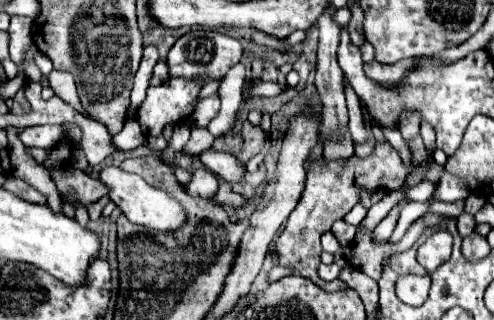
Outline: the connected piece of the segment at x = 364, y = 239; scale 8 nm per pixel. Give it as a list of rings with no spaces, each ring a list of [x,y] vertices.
[[[358,230],[356,238],[352,242],[354,250],[354,268],[362,270],[370,278],[380,278],[380,272],[384,270],[384,256],[392,256],[394,246],[390,242],[378,244],[374,242],[372,232]]]

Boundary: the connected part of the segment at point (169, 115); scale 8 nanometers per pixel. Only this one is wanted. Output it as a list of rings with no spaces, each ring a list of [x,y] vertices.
[[[168,80],[160,86],[150,86],[146,100],[136,112],[142,132],[146,136],[158,136],[168,122],[188,120],[200,88],[200,84],[186,80]]]

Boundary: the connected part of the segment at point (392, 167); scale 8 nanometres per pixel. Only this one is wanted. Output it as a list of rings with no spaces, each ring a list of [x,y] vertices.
[[[414,138],[410,144],[410,150],[414,154],[414,166],[406,168],[396,152],[396,148],[392,148],[388,142],[380,144],[376,142],[376,150],[372,156],[360,160],[358,156],[346,160],[346,162],[330,162],[324,164],[324,160],[318,160],[312,164],[312,168],[308,170],[308,180],[306,180],[306,188],[302,192],[300,202],[296,204],[294,212],[288,218],[288,224],[284,228],[284,232],[280,234],[280,238],[276,240],[276,254],[278,254],[278,264],[280,266],[292,266],[296,268],[296,274],[310,278],[314,284],[318,284],[320,288],[334,292],[334,290],[348,290],[348,286],[342,280],[332,280],[326,282],[318,276],[318,266],[322,264],[320,260],[320,236],[332,228],[332,224],[336,220],[340,220],[348,210],[354,208],[354,204],[358,202],[358,192],[362,188],[398,188],[404,184],[406,176],[420,164],[426,160],[426,150],[422,144],[422,138]]]

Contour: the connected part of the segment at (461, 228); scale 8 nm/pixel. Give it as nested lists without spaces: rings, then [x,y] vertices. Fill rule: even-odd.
[[[463,212],[457,218],[457,229],[462,238],[469,236],[475,229],[476,221],[474,216]]]

